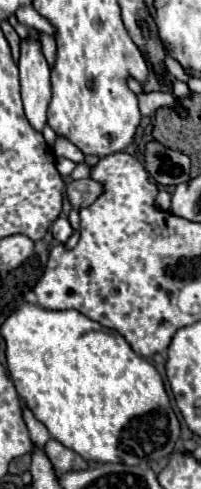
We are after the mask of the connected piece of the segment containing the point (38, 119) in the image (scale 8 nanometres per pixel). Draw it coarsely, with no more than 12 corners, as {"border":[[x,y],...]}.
{"border":[[35,30],[21,42],[25,116],[37,132],[51,100],[49,66]]}

